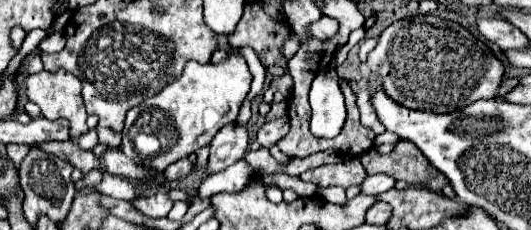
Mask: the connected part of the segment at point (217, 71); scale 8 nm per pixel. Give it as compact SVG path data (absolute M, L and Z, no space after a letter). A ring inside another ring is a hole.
M229 50L227 58L219 64L187 62L183 68L183 74L175 82L167 84L161 92L157 92L155 96L147 98L139 106L135 106L131 112L127 112L121 150L133 160L137 160L139 164L147 164L157 172L163 172L169 164L181 158L187 158L197 148L207 146L225 124L237 120L239 108L245 96L249 94L251 80L253 76L245 64L245 58L237 50ZM155 124L161 124L163 128L163 136L159 136L161 148L157 154L149 158L141 158L135 150L133 138L137 136L139 126L149 128Z

